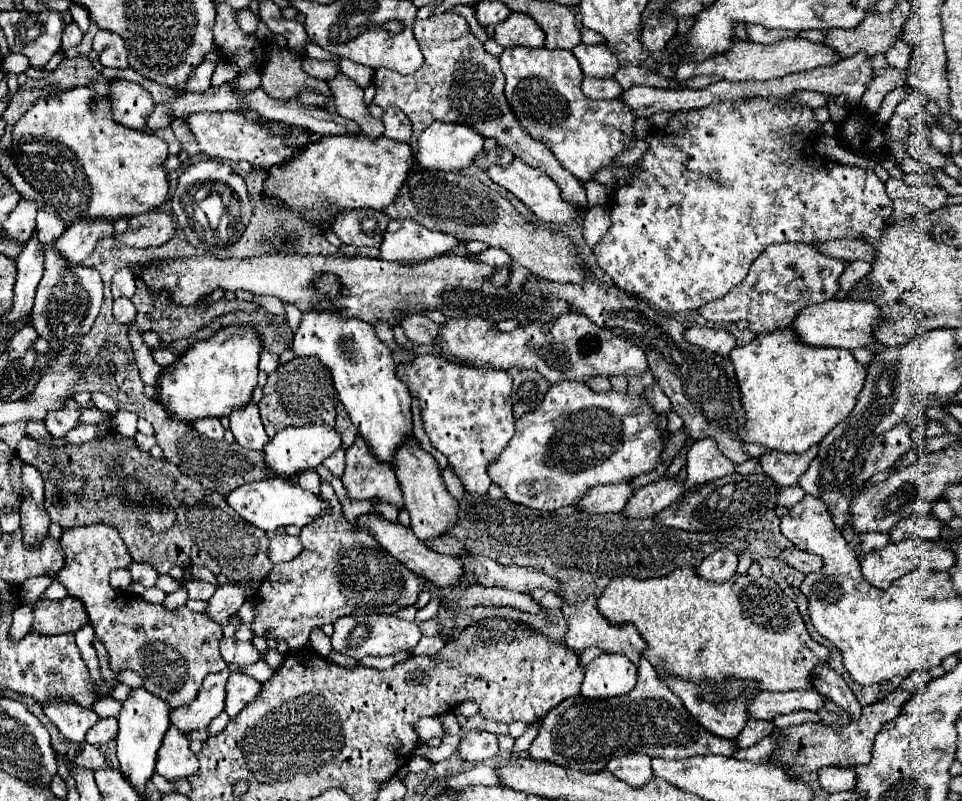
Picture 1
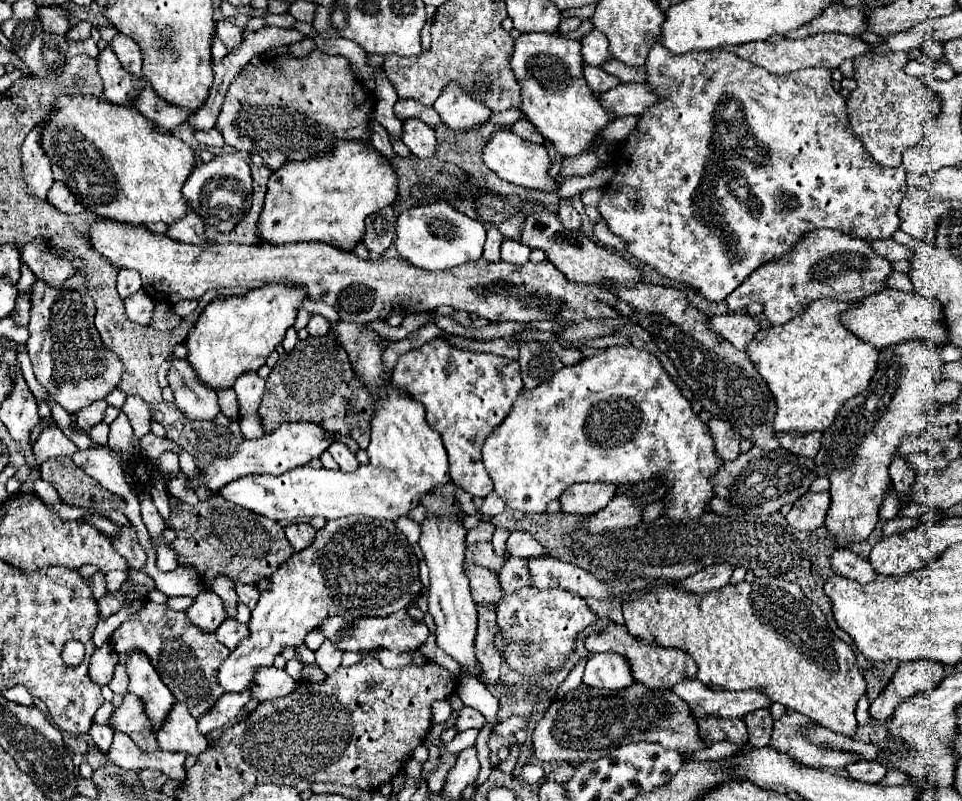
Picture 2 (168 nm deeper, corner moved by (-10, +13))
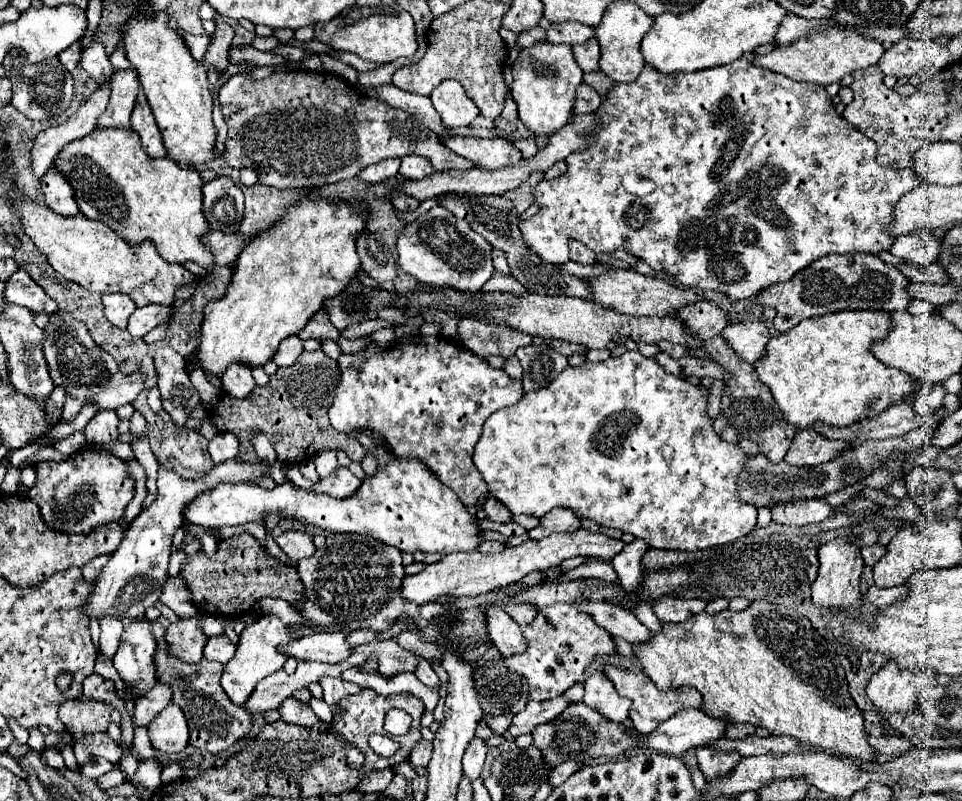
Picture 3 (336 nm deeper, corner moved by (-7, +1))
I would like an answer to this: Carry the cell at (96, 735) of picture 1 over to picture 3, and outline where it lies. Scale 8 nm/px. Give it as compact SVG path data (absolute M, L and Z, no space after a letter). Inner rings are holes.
M157 683L151 691L147 691L147 695L135 699L133 723L137 727L147 727L147 723L151 723L151 719L155 719L155 715L159 715L159 711L163 711L169 703L171 703L171 689L163 683Z

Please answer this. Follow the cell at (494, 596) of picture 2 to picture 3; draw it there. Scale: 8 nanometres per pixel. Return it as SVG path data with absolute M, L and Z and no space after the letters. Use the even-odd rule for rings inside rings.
M489 607L487 611L487 631L489 637L495 641L497 649L503 655L515 655L525 651L525 637L519 629L519 625L505 613Z

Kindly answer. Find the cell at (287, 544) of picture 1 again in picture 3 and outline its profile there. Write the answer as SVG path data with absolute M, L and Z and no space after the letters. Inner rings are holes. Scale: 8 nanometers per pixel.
M287 531L287 533L279 535L275 541L291 561L301 561L315 553L311 535L305 531Z

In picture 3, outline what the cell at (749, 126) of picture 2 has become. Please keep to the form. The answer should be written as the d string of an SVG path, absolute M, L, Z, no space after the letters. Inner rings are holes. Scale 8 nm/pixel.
M743 55L731 65L711 67L695 73L679 73L679 75L659 75L655 67L649 63L641 71L641 75L633 83L619 83L619 87L613 87L607 95L607 99L597 109L597 115L601 117L601 129L595 135L595 143L575 155L569 155L565 159L567 171L557 179L543 179L535 189L535 201L543 205L543 209L535 215L519 224L523 243L535 251L541 259L549 263L567 263L569 261L569 249L567 241L577 239L585 243L591 251L603 253L623 249L633 257L643 259L653 271L665 273L669 279L675 279L677 285L683 285L687 289L705 289L705 291L719 291L725 297L739 301L739 299L751 299L761 289L779 283L789 281L797 271L813 263L815 259L827 255L827 253L881 253L889 251L895 243L893 235L887 235L887 223L891 223L891 211L895 209L895 203L899 199L915 189L921 181L915 175L913 169L903 171L891 171L877 163L875 159L875 143L867 139L861 131L857 131L853 125L849 125L841 115L837 115L831 99L827 99L827 91L823 85L815 83L799 83L785 75L773 73L769 69L755 67L751 63L755 55Z

